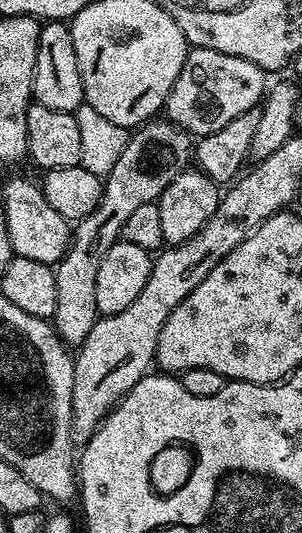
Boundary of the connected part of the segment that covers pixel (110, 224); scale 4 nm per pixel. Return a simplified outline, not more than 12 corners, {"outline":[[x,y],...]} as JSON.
{"outline":[[166,118],[128,138],[97,209],[55,267],[55,331],[68,345],[99,320],[97,269],[125,221],[193,159]]}

